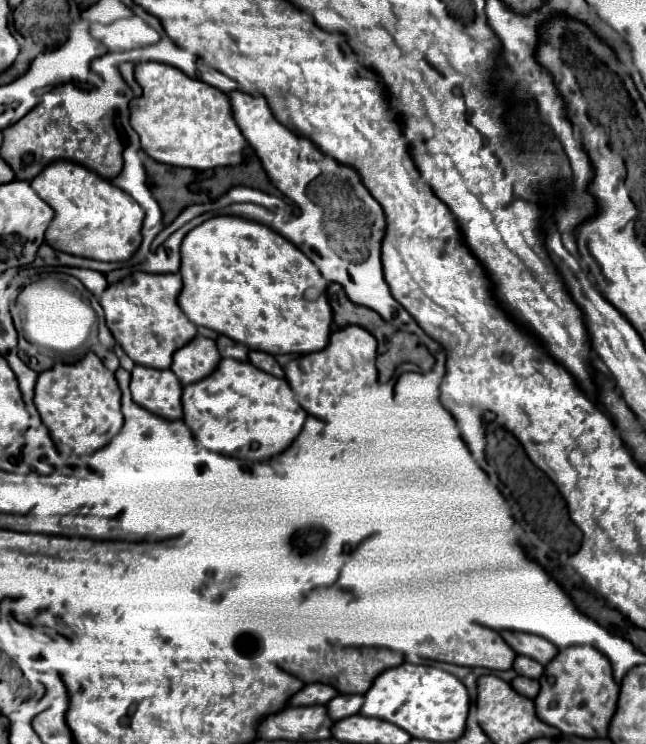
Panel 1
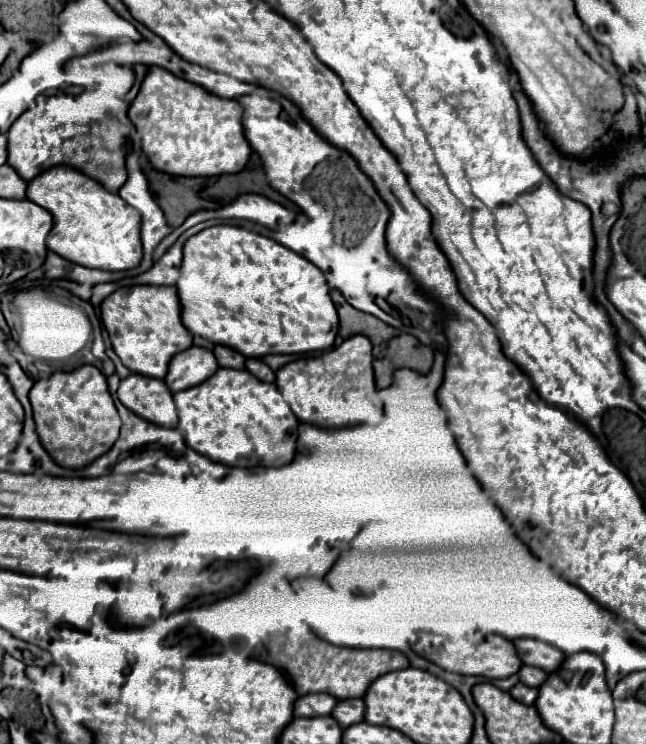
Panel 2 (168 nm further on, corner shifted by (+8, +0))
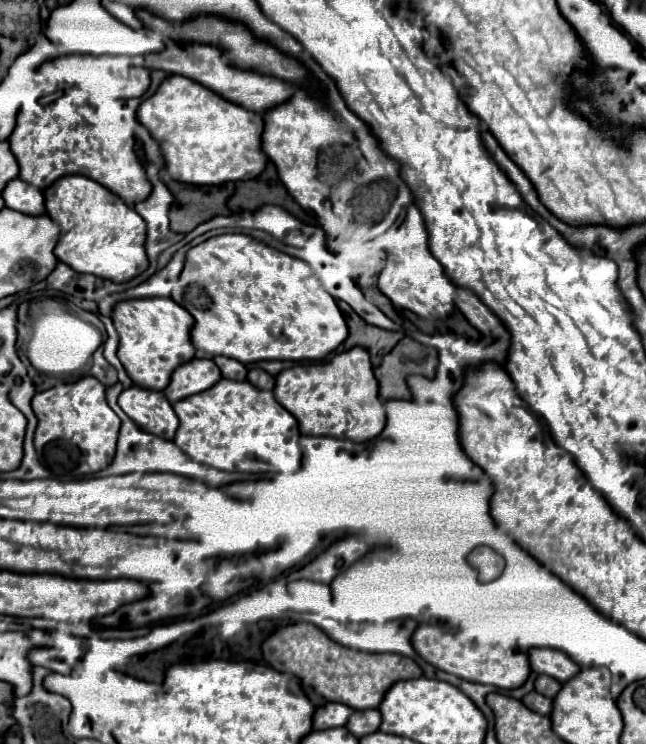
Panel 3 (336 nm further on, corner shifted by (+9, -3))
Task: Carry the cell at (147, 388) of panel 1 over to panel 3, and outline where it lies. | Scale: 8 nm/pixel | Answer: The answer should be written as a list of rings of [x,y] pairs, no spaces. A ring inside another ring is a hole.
[[[132,386],[118,398],[120,408],[148,434],[172,440],[178,428],[178,416],[162,392]]]

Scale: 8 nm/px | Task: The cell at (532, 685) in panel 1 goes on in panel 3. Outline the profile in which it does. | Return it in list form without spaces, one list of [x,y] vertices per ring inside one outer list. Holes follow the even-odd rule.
[[[538,692],[526,694],[522,702],[528,704],[528,708],[532,708],[534,712],[540,712],[540,714],[546,714],[546,716],[552,712],[552,700],[548,700],[546,696],[542,696]]]

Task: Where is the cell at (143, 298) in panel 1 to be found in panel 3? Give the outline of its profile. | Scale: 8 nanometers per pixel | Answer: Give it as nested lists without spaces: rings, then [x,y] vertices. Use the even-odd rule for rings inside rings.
[[[148,298],[148,300],[126,300],[114,308],[114,328],[120,336],[118,356],[124,364],[132,382],[140,388],[164,390],[170,382],[172,372],[194,358],[194,346],[188,334],[188,320],[192,316],[178,306],[174,300]]]

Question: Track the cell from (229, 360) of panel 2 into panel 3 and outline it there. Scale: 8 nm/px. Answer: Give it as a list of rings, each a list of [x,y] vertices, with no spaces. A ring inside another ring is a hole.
[[[216,356],[214,362],[216,362],[216,366],[220,368],[222,378],[238,380],[238,382],[240,382],[240,380],[246,380],[248,370],[246,370],[246,366],[240,364],[238,360],[232,360],[232,358],[226,358],[226,356]]]

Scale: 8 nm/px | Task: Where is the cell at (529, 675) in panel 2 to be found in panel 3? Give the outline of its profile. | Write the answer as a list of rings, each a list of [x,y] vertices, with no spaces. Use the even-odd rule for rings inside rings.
[[[538,676],[538,680],[536,680],[536,692],[544,694],[548,698],[556,698],[560,688],[562,688],[562,684],[550,676]]]

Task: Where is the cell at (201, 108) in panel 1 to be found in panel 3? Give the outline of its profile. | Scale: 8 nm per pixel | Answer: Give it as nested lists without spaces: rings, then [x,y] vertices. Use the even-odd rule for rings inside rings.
[[[168,76],[156,94],[140,104],[138,120],[160,142],[166,170],[174,180],[212,186],[252,180],[266,168],[268,156],[260,146],[264,132],[262,114],[228,102],[186,76]]]

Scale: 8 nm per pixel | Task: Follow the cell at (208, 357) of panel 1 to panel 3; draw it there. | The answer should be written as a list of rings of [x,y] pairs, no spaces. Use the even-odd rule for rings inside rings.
[[[190,360],[190,364],[182,364],[172,374],[168,384],[168,402],[176,404],[188,396],[200,394],[212,388],[220,380],[220,368],[216,368],[214,360]]]

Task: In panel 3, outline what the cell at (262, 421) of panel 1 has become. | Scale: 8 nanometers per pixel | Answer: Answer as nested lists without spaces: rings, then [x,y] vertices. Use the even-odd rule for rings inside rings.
[[[220,380],[206,392],[198,396],[180,400],[174,404],[174,412],[180,418],[180,428],[176,432],[176,446],[192,456],[192,460],[228,472],[250,472],[250,474],[264,474],[264,472],[296,472],[302,462],[300,452],[300,428],[296,418],[276,402],[272,392],[260,392],[252,388],[252,384],[234,382],[234,380]]]

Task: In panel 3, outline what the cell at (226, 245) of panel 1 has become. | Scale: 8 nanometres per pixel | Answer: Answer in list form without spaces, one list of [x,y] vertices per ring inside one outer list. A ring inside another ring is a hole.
[[[242,233],[219,235],[192,248],[184,272],[172,290],[172,300],[196,320],[192,328],[194,348],[212,356],[228,356],[242,364],[260,360],[324,360],[348,336],[336,300],[324,290],[310,266]]]

